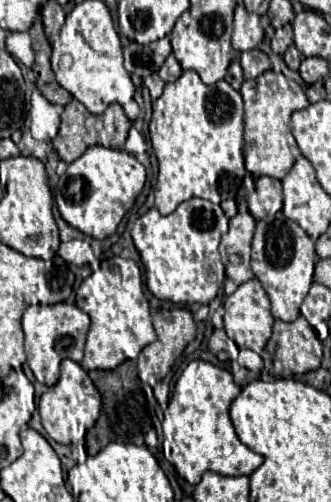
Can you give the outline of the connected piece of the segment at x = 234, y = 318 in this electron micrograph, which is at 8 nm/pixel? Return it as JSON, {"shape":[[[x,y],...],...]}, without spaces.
{"shape":[[[250,279],[246,283],[242,283],[230,297],[226,297],[223,307],[225,313],[223,316],[224,330],[228,337],[236,341],[236,345],[242,349],[252,349],[256,353],[262,353],[262,349],[266,347],[270,333],[272,333],[272,315],[270,315],[270,301],[266,291],[262,289],[258,279]]]}

